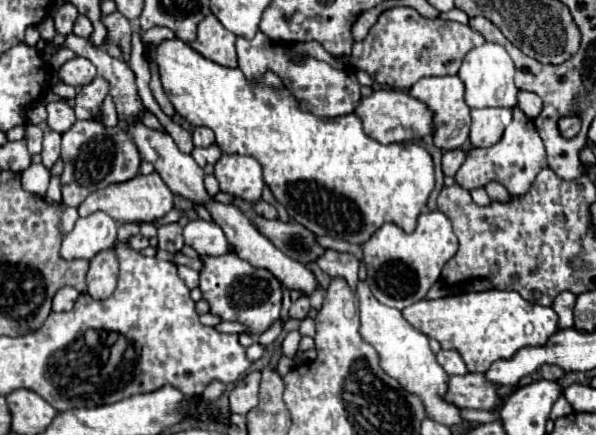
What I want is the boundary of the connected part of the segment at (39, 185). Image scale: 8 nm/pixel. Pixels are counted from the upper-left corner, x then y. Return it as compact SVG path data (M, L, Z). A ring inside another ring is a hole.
M32 164L28 170L22 172L20 182L26 192L32 192L36 196L44 196L48 190L50 172L46 168L42 168L42 164Z

